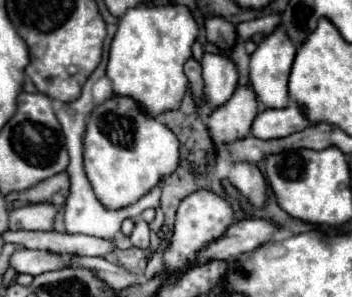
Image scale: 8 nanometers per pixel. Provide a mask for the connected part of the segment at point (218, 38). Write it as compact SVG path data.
M207 16L205 32L207 32L207 40L217 44L219 48L231 48L235 42L235 26L221 16Z

